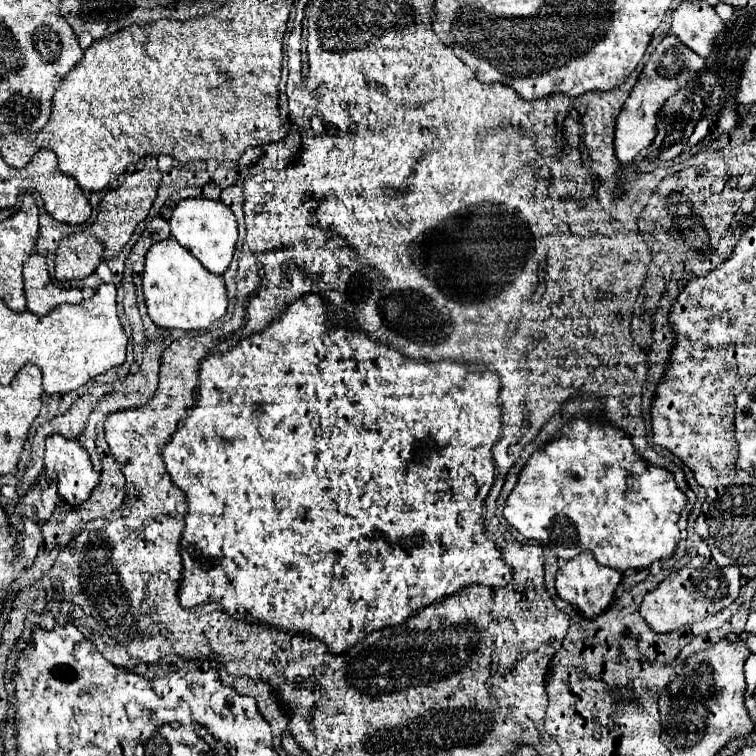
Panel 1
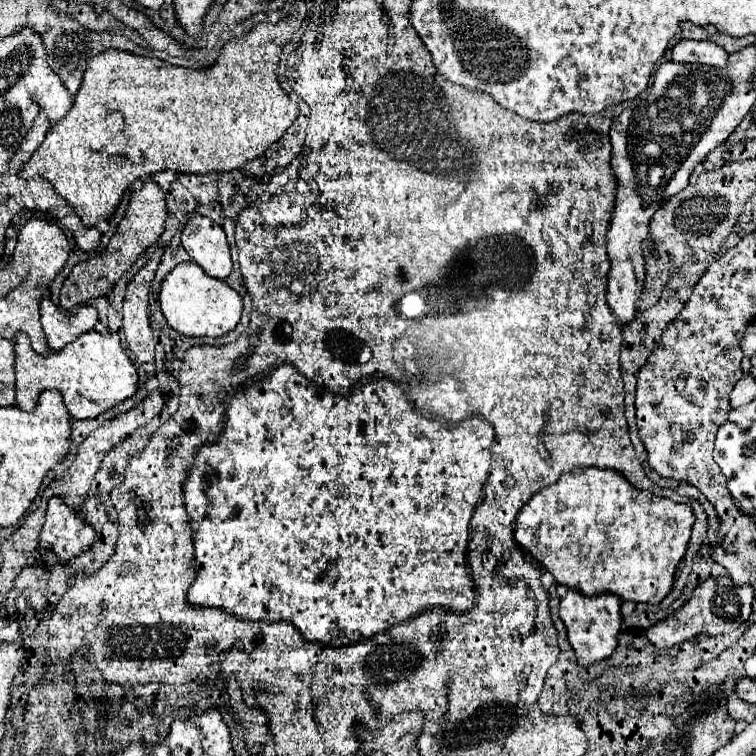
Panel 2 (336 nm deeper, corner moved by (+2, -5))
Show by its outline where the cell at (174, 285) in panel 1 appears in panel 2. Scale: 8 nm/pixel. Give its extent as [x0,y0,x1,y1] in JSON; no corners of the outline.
[161,263,241,337]

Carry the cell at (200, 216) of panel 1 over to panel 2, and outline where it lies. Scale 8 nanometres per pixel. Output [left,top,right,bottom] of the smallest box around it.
[181,217,231,279]

